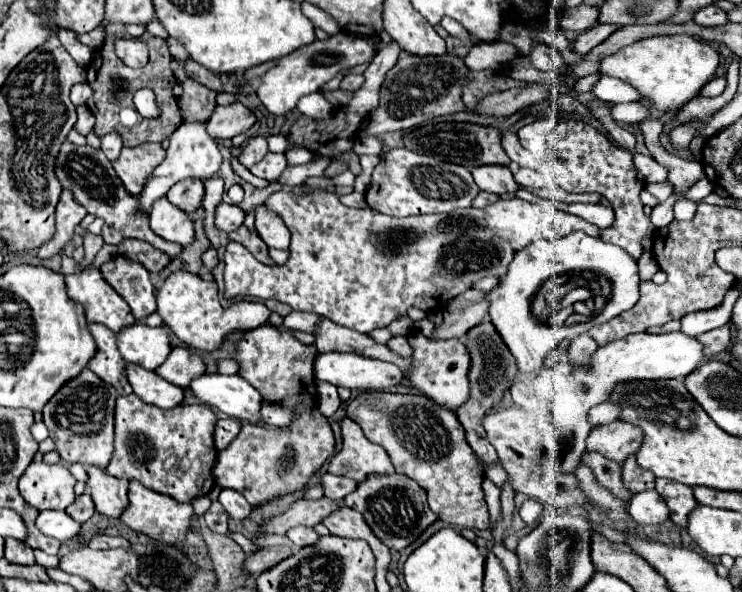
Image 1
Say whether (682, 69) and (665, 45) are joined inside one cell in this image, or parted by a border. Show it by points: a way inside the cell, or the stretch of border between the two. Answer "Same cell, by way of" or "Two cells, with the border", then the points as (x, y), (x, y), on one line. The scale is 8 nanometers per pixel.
Same cell, by way of (670, 57)

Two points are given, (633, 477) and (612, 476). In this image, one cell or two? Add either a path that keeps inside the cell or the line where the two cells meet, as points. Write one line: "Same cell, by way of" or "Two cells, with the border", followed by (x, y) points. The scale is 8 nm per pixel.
Two cells, with the border (623, 463), (623, 483), (624, 486), (628, 488), (628, 490), (632, 491), (633, 495)

